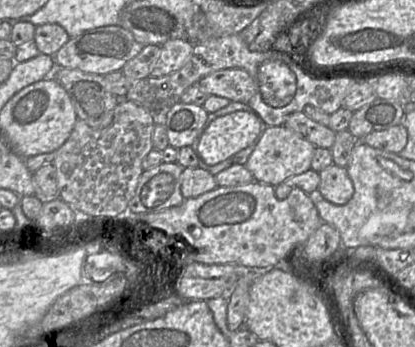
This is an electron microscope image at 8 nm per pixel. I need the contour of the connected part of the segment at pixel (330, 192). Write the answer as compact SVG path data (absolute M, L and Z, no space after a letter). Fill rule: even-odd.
M334 163L320 173L318 191L323 199L335 204L347 204L353 194L353 183L347 173L347 168L339 167Z

